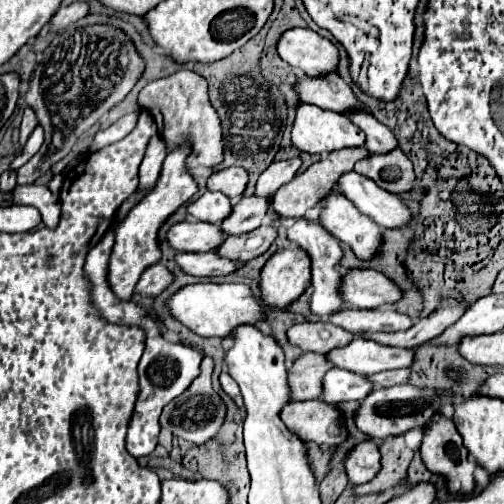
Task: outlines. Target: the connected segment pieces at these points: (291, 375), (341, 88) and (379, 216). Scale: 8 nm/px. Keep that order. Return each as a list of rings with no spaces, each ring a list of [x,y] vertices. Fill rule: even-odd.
[[[303,353],[287,371],[291,401],[317,399],[321,395],[321,379],[333,365],[319,353]]]
[[[327,73],[319,77],[299,77],[293,85],[295,93],[303,103],[313,103],[321,109],[329,111],[345,111],[345,109],[365,109],[353,95],[351,87],[337,75]]]
[[[347,171],[339,177],[337,185],[361,213],[381,227],[401,227],[411,217],[409,209],[397,195],[377,187],[377,183],[365,175]]]

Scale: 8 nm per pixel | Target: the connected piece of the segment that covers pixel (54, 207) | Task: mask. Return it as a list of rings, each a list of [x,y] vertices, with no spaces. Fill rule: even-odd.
[[[33,183],[16,186],[15,204],[37,207],[43,215],[43,225],[49,229],[59,225],[59,199],[45,185]]]

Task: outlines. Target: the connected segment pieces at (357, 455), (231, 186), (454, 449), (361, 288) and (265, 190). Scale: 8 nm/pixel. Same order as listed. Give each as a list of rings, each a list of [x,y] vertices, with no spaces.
[[[371,439],[361,441],[345,455],[345,471],[351,483],[367,483],[379,471],[379,449]]]
[[[229,167],[221,171],[213,171],[207,179],[209,191],[221,191],[229,199],[235,199],[243,193],[247,185],[247,171],[243,167]]]
[[[435,413],[429,421],[429,425],[423,429],[421,459],[423,459],[423,463],[427,465],[429,471],[445,475],[447,481],[449,481],[449,491],[457,493],[457,495],[465,495],[465,493],[471,493],[475,489],[475,481],[473,481],[475,465],[469,463],[467,453],[469,451],[465,449],[463,439],[461,439],[455,423],[451,419],[447,419],[443,413]]]
[[[349,269],[345,275],[341,275],[339,295],[349,309],[375,309],[383,303],[389,303],[389,305],[395,303],[401,293],[397,285],[391,283],[391,279],[387,279],[383,273],[375,269]]]
[[[287,159],[287,161],[279,161],[279,163],[269,165],[269,167],[259,175],[259,181],[257,181],[257,185],[255,185],[255,195],[269,199],[267,217],[269,217],[269,221],[271,221],[273,225],[277,225],[277,221],[279,221],[281,217],[273,211],[271,199],[273,199],[273,195],[277,193],[279,187],[287,185],[287,183],[297,175],[299,167],[301,167],[301,161],[299,161],[299,159]]]

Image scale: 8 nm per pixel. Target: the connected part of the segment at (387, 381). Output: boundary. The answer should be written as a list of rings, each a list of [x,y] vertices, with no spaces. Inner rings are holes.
[[[391,369],[391,371],[381,371],[375,375],[369,375],[367,379],[373,383],[375,389],[381,389],[381,387],[393,387],[393,385],[405,383],[407,377],[409,377],[409,369]]]

